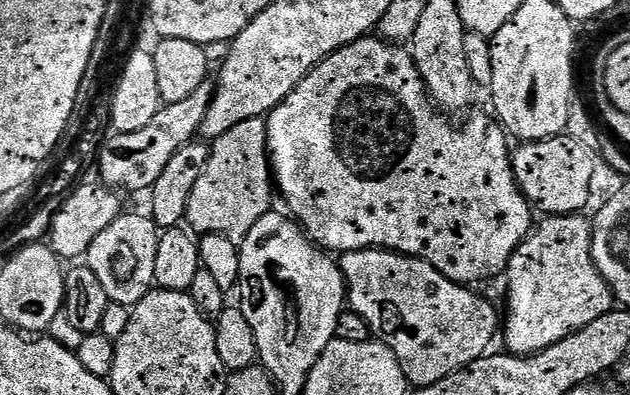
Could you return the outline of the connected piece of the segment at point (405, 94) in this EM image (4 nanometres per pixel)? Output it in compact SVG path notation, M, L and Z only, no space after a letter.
M367 34L361 40L352 42L321 60L298 83L296 90L292 90L292 94L288 94L288 98L284 98L284 102L277 104L265 117L266 146L272 169L272 180L277 191L278 188L282 191L282 196L290 207L289 215L319 248L334 254L375 248L398 252L400 255L415 256L416 259L428 261L448 279L465 286L477 286L476 284L488 279L489 276L501 277L514 252L526 241L526 237L530 235L536 224L536 219L534 220L533 214L530 213L532 205L522 192L522 187L518 185L517 177L514 176L512 144L509 144L511 141L508 139L506 129L490 114L474 116L463 128L453 128L445 120L447 117L436 111L436 105L426 90L426 83L422 81L422 76L414 64L413 55L407 49L406 52L402 49L405 47L375 36Z

